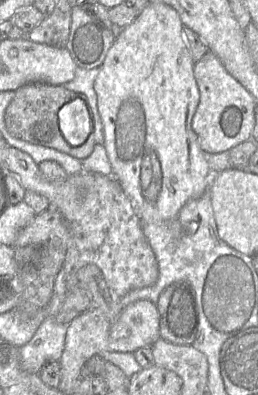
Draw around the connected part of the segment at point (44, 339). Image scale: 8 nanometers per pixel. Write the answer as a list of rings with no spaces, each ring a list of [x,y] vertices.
[[[53,315],[47,316],[33,337],[19,347],[21,370],[39,373],[46,363],[59,361],[64,349],[67,325],[57,322]]]

